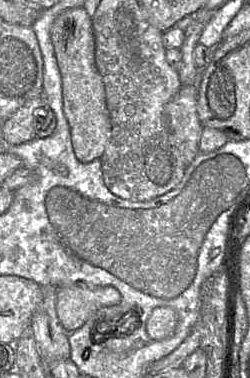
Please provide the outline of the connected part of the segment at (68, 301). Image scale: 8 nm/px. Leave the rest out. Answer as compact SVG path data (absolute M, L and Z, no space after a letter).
M76 282L57 289L56 311L67 332L81 327L101 307L112 306L121 300L113 286L89 287Z

